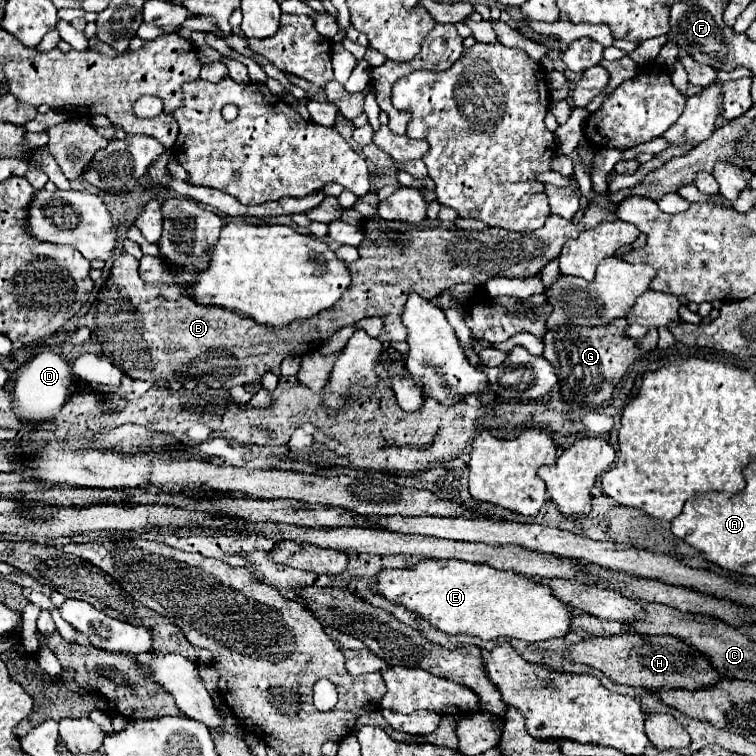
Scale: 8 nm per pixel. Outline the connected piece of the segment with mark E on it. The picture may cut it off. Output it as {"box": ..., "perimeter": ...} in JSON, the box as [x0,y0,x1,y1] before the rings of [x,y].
{"box":[373,558,573,642],"perimeter":[[[427,558],[427,560],[419,560],[411,564],[409,568],[383,570],[375,576],[373,592],[407,608],[409,612],[427,620],[431,626],[435,626],[443,634],[449,634],[449,636],[469,634],[481,640],[497,640],[505,636],[505,638],[519,638],[525,642],[543,642],[549,638],[565,636],[569,632],[569,620],[573,616],[573,608],[557,600],[551,594],[551,588],[543,586],[541,582],[515,574],[515,572],[495,570],[487,564],[471,564],[471,562],[461,562],[461,560]]]}

